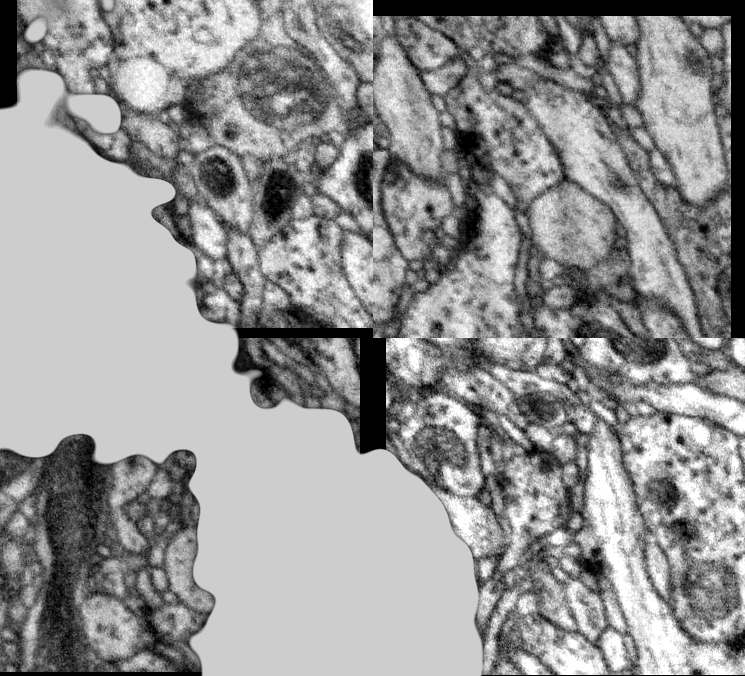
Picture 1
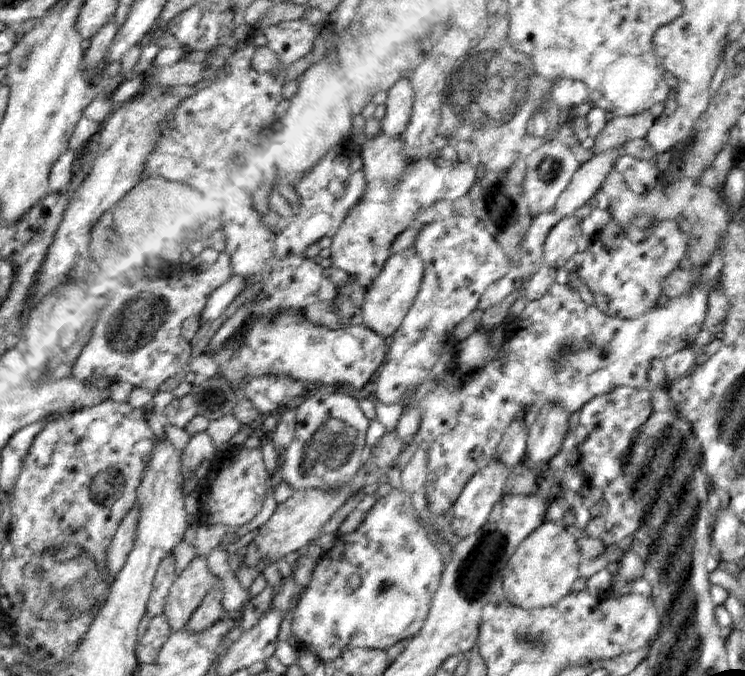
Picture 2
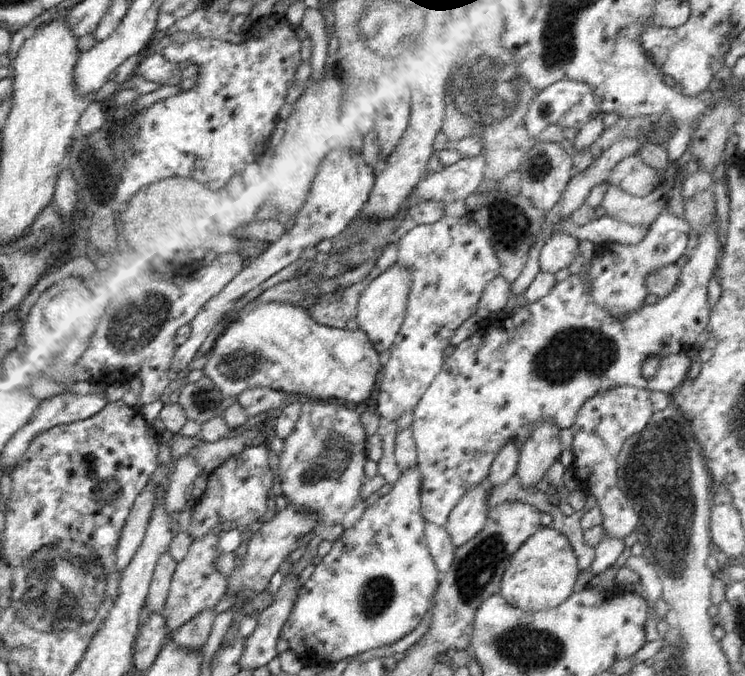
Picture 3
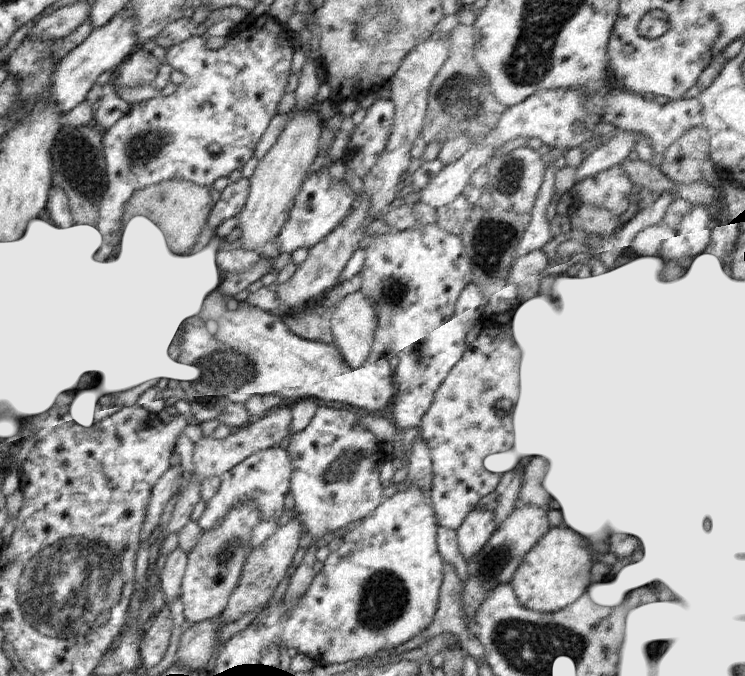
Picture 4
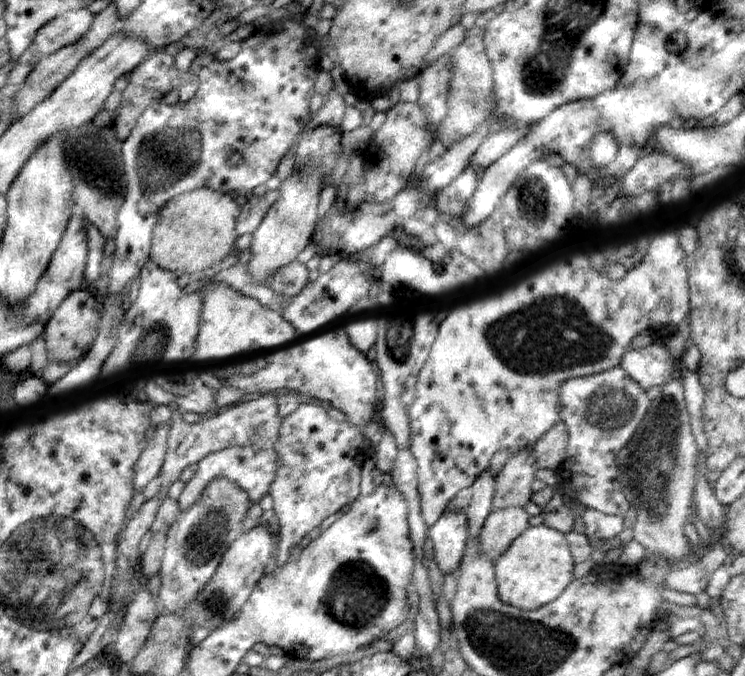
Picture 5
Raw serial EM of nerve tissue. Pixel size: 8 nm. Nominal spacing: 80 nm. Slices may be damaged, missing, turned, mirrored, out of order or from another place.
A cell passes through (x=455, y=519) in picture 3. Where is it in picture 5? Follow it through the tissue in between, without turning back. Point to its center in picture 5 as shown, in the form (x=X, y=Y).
(x=450, y=532)

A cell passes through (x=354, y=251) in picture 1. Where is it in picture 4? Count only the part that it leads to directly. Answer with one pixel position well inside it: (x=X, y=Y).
(x=354, y=321)

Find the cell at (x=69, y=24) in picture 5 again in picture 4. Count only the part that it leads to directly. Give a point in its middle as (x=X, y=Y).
(x=56, y=26)

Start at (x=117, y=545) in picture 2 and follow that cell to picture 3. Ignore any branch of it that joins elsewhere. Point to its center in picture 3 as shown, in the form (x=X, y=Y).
(x=132, y=535)

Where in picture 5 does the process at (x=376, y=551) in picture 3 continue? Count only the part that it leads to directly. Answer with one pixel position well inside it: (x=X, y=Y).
(x=350, y=586)

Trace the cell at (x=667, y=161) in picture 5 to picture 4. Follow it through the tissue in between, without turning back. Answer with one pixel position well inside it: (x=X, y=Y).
(x=617, y=150)

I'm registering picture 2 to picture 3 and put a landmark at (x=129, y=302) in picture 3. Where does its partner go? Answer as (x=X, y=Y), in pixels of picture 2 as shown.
(x=132, y=299)

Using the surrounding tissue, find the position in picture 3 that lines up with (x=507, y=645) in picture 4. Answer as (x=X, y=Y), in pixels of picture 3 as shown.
(x=496, y=645)

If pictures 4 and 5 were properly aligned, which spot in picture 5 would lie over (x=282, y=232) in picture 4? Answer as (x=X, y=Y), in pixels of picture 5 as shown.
(x=304, y=243)

